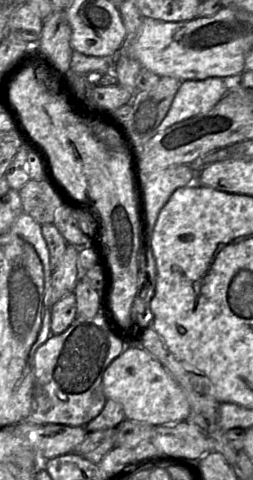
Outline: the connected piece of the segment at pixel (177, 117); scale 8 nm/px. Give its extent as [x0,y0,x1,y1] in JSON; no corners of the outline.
[157,77,227,133]

